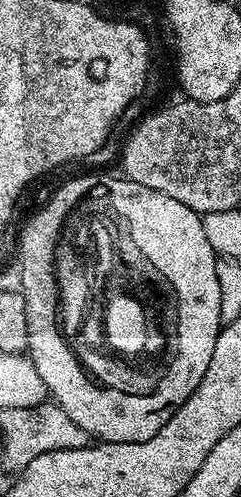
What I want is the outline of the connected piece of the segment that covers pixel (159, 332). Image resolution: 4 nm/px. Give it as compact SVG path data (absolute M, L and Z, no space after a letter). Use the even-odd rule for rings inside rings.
M75 176L71 182L64 183L27 220L26 227L22 230L22 243L19 244L18 250L22 253L22 260L20 260L22 278L20 293L24 296L24 308L28 318L28 344L26 350L32 364L36 366L36 372L40 374L40 380L44 380L49 397L60 408L64 408L64 412L68 412L69 419L78 424L80 428L84 428L84 432L88 432L95 439L103 442L143 442L144 440L152 440L152 436L156 436L156 432L160 432L160 428L164 428L164 424L168 424L168 420L172 415L184 405L188 400L188 396L192 396L192 392L196 392L200 380L204 380L204 372L208 372L208 364L212 360L212 348L216 348L218 332L224 325L220 316L220 280L216 280L216 264L219 259L215 255L212 244L208 244L208 236L204 236L202 219L195 210L188 208L180 200L172 200L172 196L164 196L164 192L144 188L140 184L131 182L125 176L115 176L114 190L118 190L118 206L122 206L122 214L126 214L126 218L130 218L130 230L134 230L134 238L138 238L138 246L142 246L142 250L146 250L146 254L150 254L150 258L154 258L154 262L105 262L105 260L93 256L79 257L70 266L57 271L57 282L54 279L56 268L50 263L50 250L54 250L54 230L58 230L58 218L62 218L62 214L66 214L66 206L70 206L70 202L74 202L74 194L82 194L82 190L86 190L86 186L90 186L90 182L85 182L81 176ZM109 290L114 294L134 294L134 314L106 314L106 310L102 305L106 302L106 293ZM58 298L62 301L63 306L62 330L58 327Z

